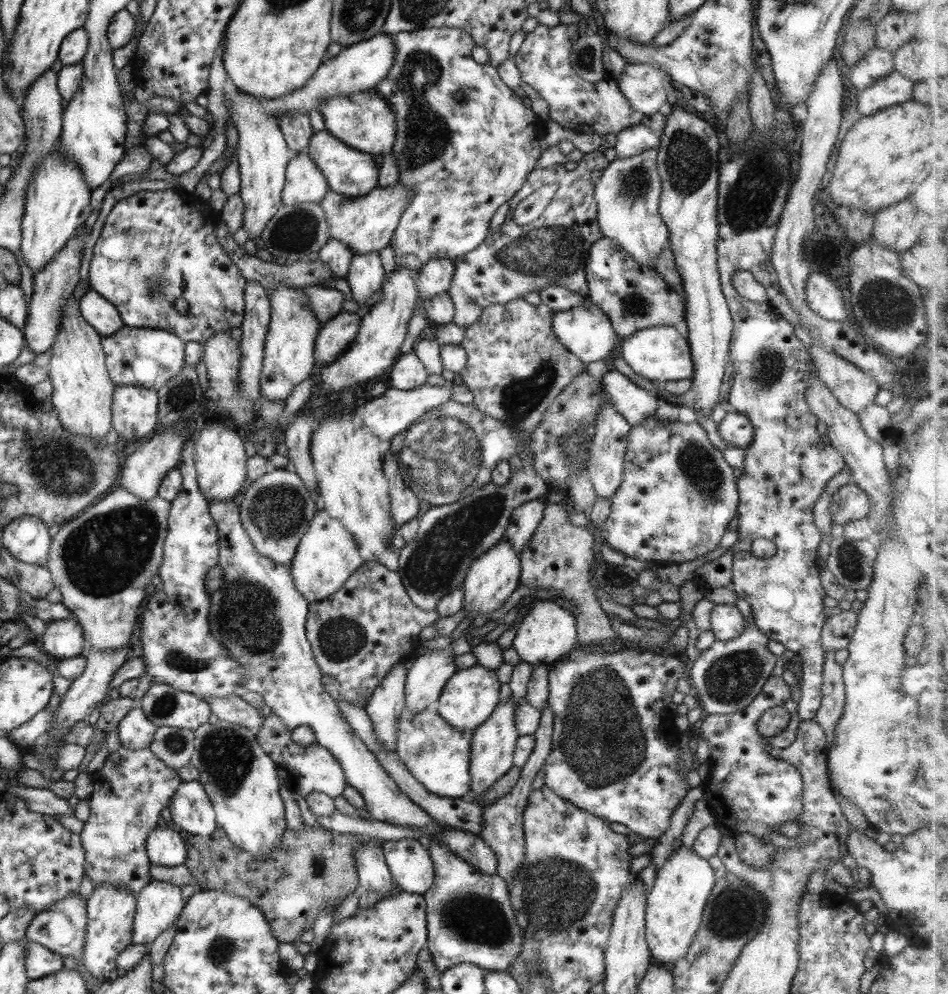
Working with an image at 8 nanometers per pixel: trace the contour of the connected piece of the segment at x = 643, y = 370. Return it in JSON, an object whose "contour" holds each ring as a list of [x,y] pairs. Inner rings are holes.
{"contour":[[[659,325],[637,330],[622,339],[619,351],[625,364],[635,374],[652,383],[691,379],[693,376],[693,362],[691,362],[688,342],[673,326]]]}

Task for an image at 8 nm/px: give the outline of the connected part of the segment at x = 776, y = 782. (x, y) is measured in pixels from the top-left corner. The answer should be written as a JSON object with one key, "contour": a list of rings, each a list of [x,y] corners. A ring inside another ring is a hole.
{"contour":[[[772,676],[764,682],[761,691],[757,694],[753,701],[749,702],[745,708],[736,710],[731,714],[708,714],[699,726],[700,733],[703,734],[705,742],[709,749],[709,757],[706,764],[709,769],[706,781],[701,783],[701,790],[705,796],[709,809],[715,817],[717,824],[723,824],[731,832],[731,835],[737,836],[739,834],[751,834],[767,840],[769,834],[780,834],[779,826],[781,823],[789,822],[789,820],[796,821],[802,810],[802,778],[794,766],[791,766],[784,760],[772,757],[765,750],[765,746],[771,746],[771,749],[782,749],[789,746],[790,742],[794,741],[795,732],[800,722],[796,704],[790,698],[790,688],[781,679],[781,677]],[[773,706],[785,708],[789,712],[789,722],[787,726],[775,734],[771,739],[763,739],[757,733],[757,720],[759,716]]]}

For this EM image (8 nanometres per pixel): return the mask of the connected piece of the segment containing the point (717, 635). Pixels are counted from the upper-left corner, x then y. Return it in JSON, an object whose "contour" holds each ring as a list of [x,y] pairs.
{"contour":[[[713,604],[709,612],[710,631],[715,640],[727,640],[741,634],[745,621],[741,613],[737,611],[735,604]]]}

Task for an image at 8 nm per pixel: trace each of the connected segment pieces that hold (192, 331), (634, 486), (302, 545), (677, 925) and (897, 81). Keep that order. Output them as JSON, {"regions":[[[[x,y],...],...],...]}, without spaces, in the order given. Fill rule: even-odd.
{"regions":[[[[181,188],[139,191],[119,200],[107,214],[94,243],[87,273],[89,288],[117,309],[126,327],[166,330],[183,342],[201,344],[217,330],[229,332],[243,322],[246,280],[213,235],[213,226],[219,221],[219,212],[209,211],[193,193]],[[177,298],[185,299],[185,314],[173,308]]],[[[650,415],[629,432],[621,484],[611,496],[610,513],[599,528],[603,544],[623,556],[655,563],[659,568],[705,557],[715,549],[729,521],[736,516],[736,483],[722,452],[713,447],[697,422],[665,422]]],[[[316,511],[309,521],[307,531],[301,536],[289,569],[297,593],[307,602],[321,601],[336,590],[357,570],[363,560],[354,539],[339,521],[333,520],[325,511]]],[[[681,845],[659,867],[646,897],[644,938],[653,963],[669,966],[683,958],[700,926],[702,913],[714,886],[715,867]]],[[[893,70],[887,76],[873,82],[871,86],[853,94],[853,96],[857,96],[859,116],[869,116],[888,106],[909,102],[913,98],[913,85],[913,81],[907,80]]]]}

